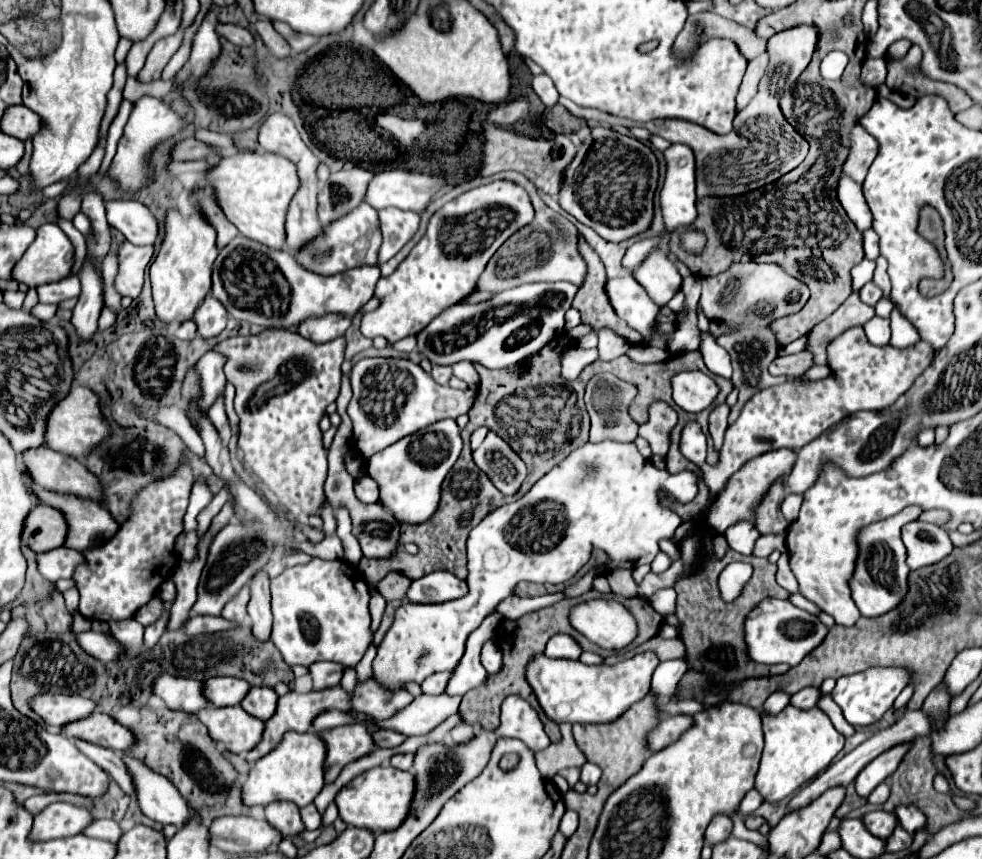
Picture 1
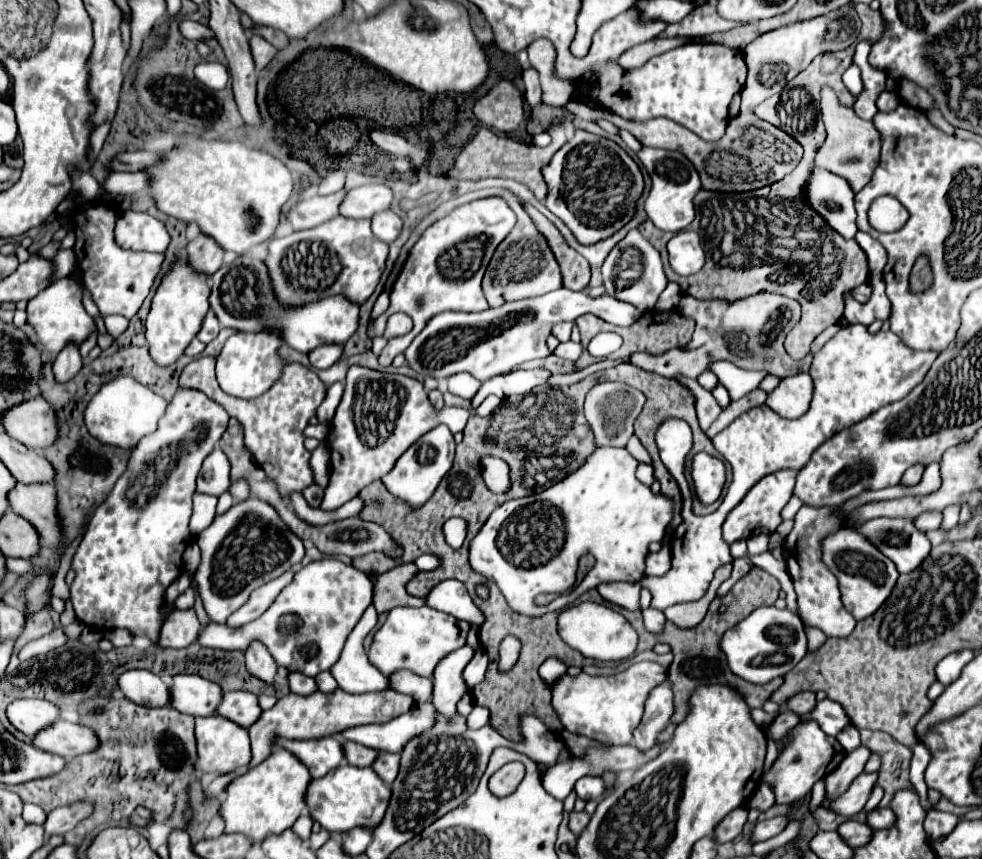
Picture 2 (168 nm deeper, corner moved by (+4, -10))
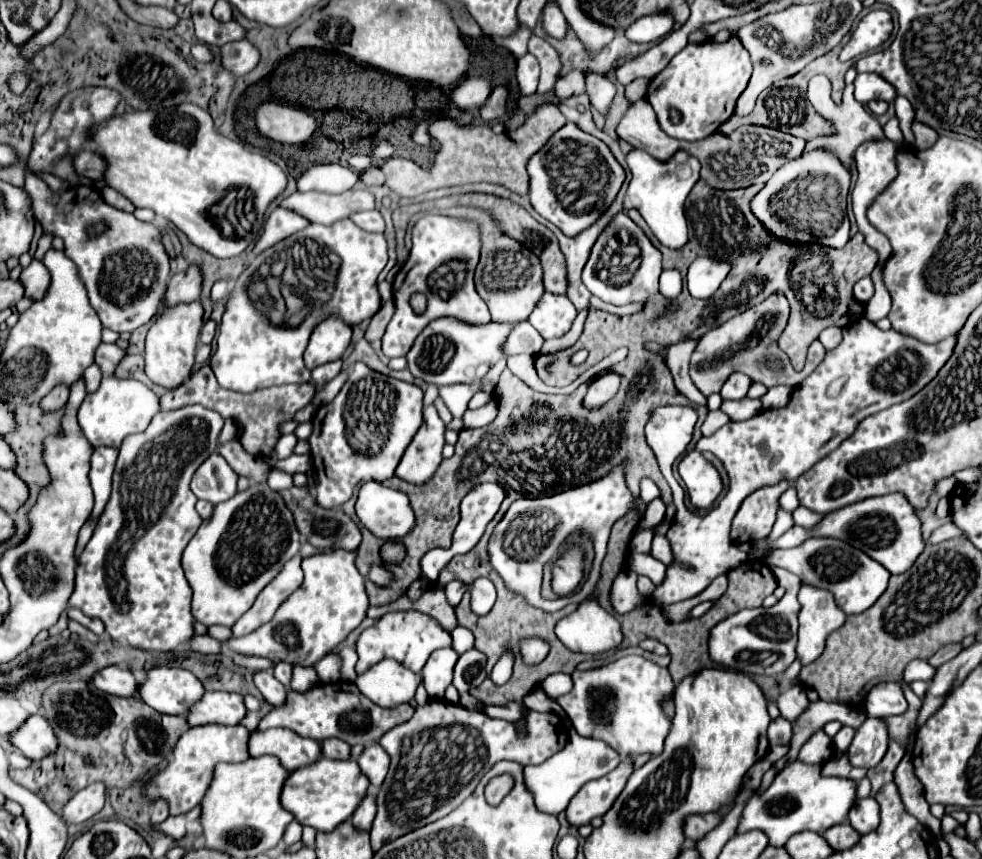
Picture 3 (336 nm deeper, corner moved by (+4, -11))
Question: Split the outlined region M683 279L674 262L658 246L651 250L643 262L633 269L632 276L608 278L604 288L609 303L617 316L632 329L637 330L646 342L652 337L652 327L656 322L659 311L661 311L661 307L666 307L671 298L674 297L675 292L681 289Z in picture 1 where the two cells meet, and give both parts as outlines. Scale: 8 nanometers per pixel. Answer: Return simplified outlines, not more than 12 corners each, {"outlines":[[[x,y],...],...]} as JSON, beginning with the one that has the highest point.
{"outlines":[[[659,246],[633,269],[651,301],[666,307],[684,279]],[[632,276],[604,288],[617,316],[649,341],[661,307]]]}

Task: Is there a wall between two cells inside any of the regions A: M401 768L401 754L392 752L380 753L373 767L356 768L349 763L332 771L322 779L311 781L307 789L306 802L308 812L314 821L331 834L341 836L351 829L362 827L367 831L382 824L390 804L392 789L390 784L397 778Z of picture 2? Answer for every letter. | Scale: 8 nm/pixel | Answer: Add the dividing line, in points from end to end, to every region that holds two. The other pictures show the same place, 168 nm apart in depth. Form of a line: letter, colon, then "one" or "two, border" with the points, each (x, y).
A: two, border (372, 767), (375, 773), (389, 785)

